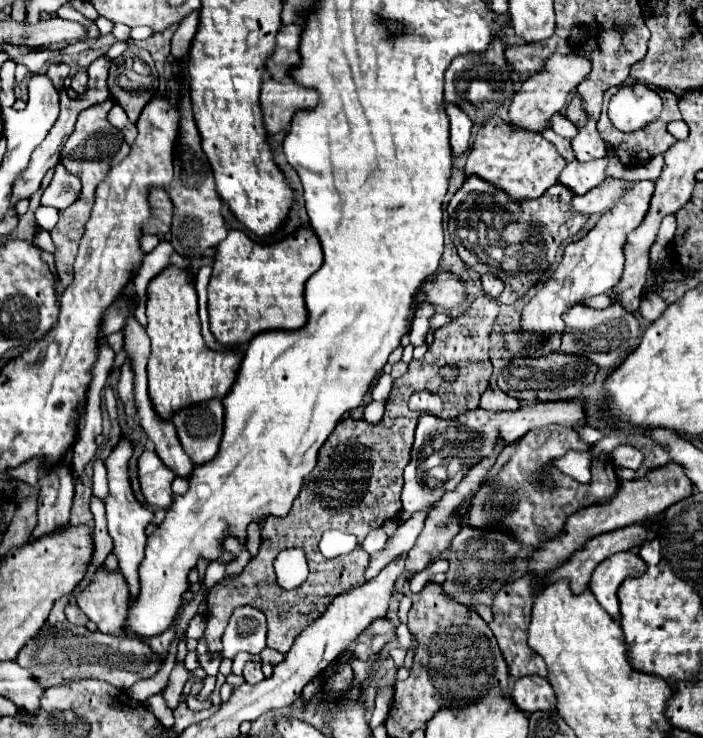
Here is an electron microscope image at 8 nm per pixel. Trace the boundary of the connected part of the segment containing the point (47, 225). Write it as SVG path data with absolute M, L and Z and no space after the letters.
M40 206L34 217L35 221L48 232L54 228L59 219L58 210L51 206Z

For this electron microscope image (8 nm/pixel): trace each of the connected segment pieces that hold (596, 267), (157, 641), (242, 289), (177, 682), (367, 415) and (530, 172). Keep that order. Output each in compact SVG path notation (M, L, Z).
M642 180L642 182L636 182L634 188L626 188L626 192L622 192L622 200L618 200L614 208L604 212L600 220L596 222L596 226L584 238L566 246L558 268L538 288L534 298L526 304L522 312L522 322L520 322L524 330L536 330L542 334L564 332L562 312L566 308L574 304L582 304L590 296L610 292L618 284L624 270L622 248L626 244L626 234L632 232L644 220L652 192L654 192L652 180Z
M172 626L170 630L166 630L164 634L160 634L160 636L148 638L146 642L152 646L152 650L154 650L156 654L160 654L162 658L166 658L166 654L168 654L168 648L170 648L170 642L172 642L172 638L174 638L174 626Z
M310 226L296 228L290 236L260 244L240 230L230 230L218 244L214 272L208 284L210 330L220 344L238 346L264 330L296 330L306 324L304 284L322 266L322 246Z
M178 662L170 674L170 680L168 680L168 686L164 688L162 696L166 700L166 706L170 710L174 710L178 704L180 704L180 694L182 694L182 688L186 684L186 680L192 676L192 672L186 670L186 666L182 662Z
M372 402L364 408L364 420L376 424L384 416L384 402Z
M494 114L476 132L472 152L468 154L464 166L464 174L466 178L476 176L480 180L486 180L494 188L506 192L510 198L522 202L530 198L540 198L550 186L554 186L564 166L566 160L558 154L554 144L542 138L542 134L514 128L512 124L504 122L500 116Z

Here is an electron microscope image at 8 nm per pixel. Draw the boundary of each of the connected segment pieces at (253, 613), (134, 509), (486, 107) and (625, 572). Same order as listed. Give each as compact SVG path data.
M242 606L234 610L230 624L224 632L224 658L232 660L238 652L260 654L266 648L266 616L252 606Z
M120 438L116 448L110 452L110 456L106 458L104 466L108 470L108 496L104 498L106 504L106 518L108 518L108 532L114 540L114 554L120 560L120 572L124 574L128 588L130 588L130 596L134 598L138 594L138 566L144 558L144 546L146 546L146 534L144 528L152 522L152 510L148 510L144 504L140 504L132 492L130 486L130 476L128 476L128 462L132 458L132 442L128 438Z
M494 38L490 42L488 52L482 54L464 54L452 60L450 68L446 70L446 84L444 84L444 100L450 104L460 106L474 122L482 122L488 118L498 106L514 96L514 82L510 78L510 70L504 58L506 42L502 38Z
M634 550L618 552L596 566L590 580L590 590L594 592L600 606L614 620L620 620L620 608L618 608L618 598L616 598L618 586L630 576L638 578L642 570L646 570L646 562Z

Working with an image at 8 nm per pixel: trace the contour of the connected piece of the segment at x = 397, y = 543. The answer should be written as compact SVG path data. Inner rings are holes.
M416 512L416 514L412 514L404 524L400 524L396 528L396 534L392 538L388 538L384 550L372 554L370 564L366 568L366 582L372 580L372 576L376 576L388 562L392 562L396 556L408 552L414 546L418 534L422 532L422 524L424 524L426 516L428 516L428 512Z

